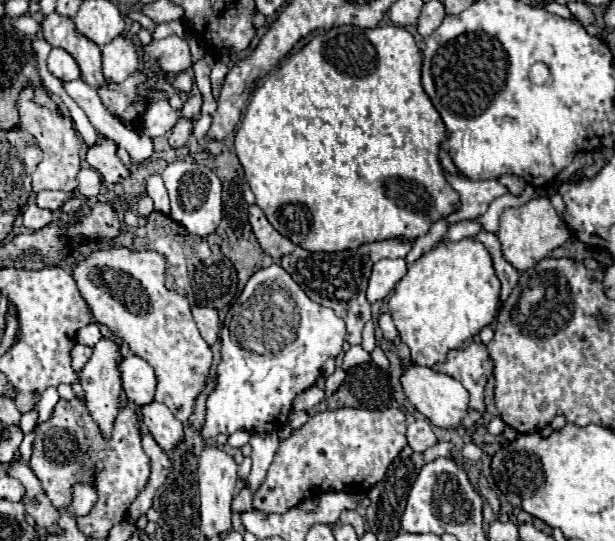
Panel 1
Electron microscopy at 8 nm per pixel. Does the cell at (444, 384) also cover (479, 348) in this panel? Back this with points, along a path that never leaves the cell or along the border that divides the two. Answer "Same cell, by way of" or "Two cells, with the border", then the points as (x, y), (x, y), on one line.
Two cells, with the border (433, 368), (460, 381), (464, 389), (469, 393), (468, 410), (460, 423), (460, 429)

